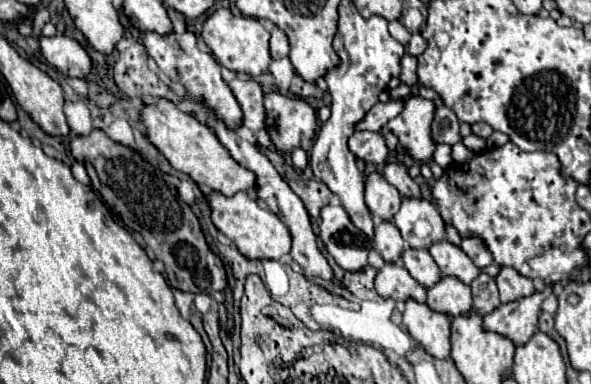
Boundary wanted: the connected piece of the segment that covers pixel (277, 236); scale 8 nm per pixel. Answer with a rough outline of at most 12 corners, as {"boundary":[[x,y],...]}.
{"boundary":[[239,191],[205,195],[213,225],[249,259],[291,251],[285,223]]}

